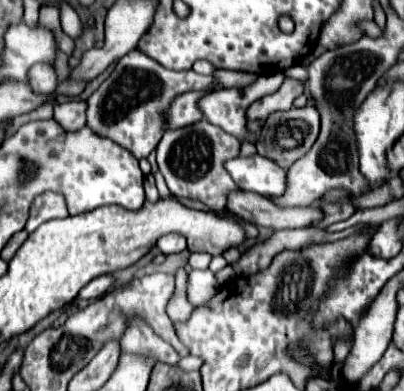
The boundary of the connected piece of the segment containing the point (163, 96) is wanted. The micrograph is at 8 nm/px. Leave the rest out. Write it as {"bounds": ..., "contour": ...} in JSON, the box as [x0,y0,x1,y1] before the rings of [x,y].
{"bounds":[86,49,212,159],"contour":[[[134,49],[116,63],[116,69],[110,73],[110,77],[86,99],[86,127],[100,137],[114,139],[136,159],[148,157],[166,131],[166,113],[174,97],[182,95],[184,91],[196,91],[210,85],[212,79],[206,75],[166,69]]]}

